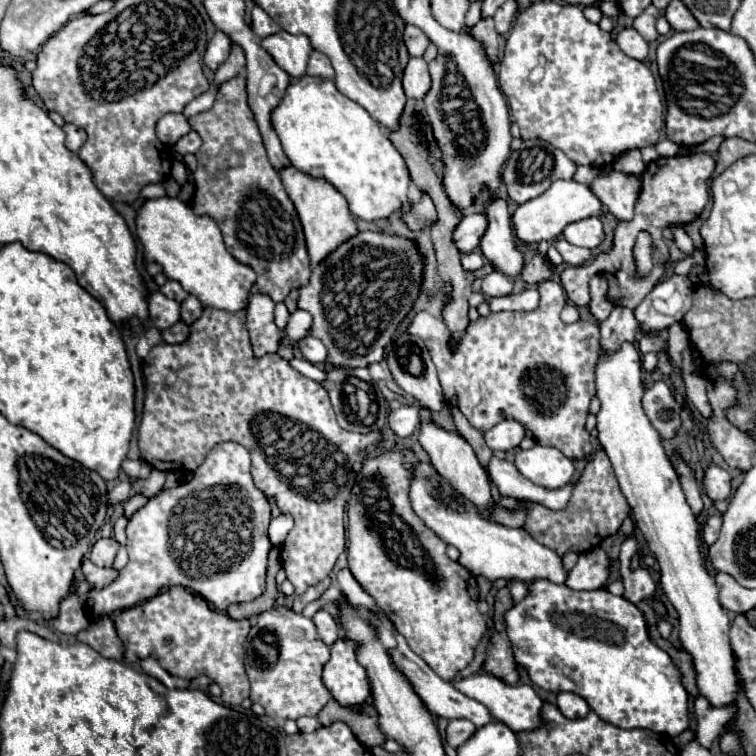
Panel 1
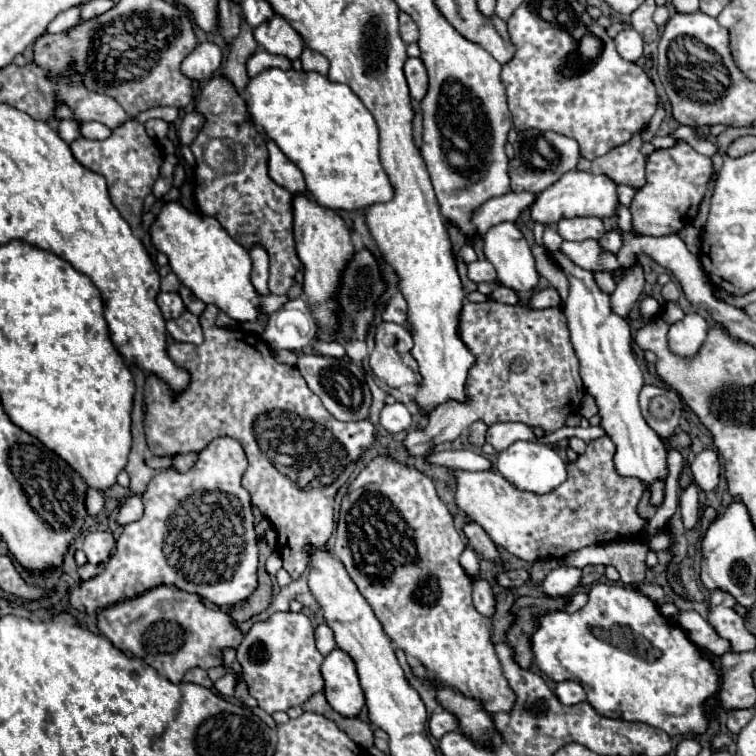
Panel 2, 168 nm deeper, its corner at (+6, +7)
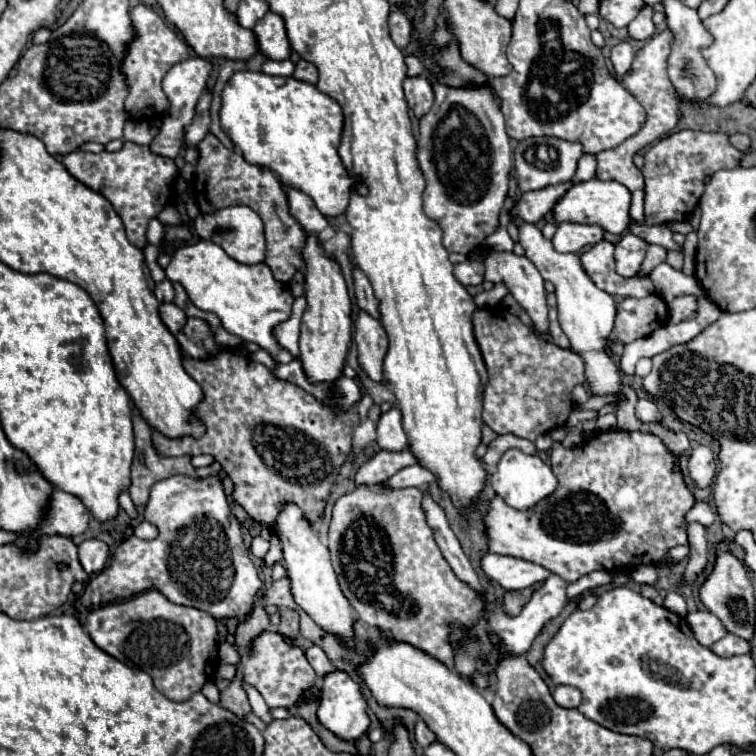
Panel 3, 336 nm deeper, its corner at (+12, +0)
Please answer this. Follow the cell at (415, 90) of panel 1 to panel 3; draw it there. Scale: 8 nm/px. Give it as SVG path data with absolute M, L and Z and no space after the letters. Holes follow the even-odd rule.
M426 76L406 78L404 92L406 92L406 102L412 108L416 118L422 118L432 108L434 90L432 90L432 84L428 82Z

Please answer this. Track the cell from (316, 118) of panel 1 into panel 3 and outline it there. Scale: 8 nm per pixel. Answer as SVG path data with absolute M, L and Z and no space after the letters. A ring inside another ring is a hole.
M250 70L234 72L222 90L220 126L246 162L272 170L286 188L308 194L324 216L346 210L354 180L338 156L342 112L314 84Z

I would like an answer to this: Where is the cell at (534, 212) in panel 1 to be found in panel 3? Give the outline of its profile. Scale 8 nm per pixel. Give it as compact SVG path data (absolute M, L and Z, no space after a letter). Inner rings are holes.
M588 180L588 182L576 182L564 198L556 202L556 208L552 210L558 222L580 222L580 224L598 224L610 234L626 234L632 218L630 218L630 190L614 180Z

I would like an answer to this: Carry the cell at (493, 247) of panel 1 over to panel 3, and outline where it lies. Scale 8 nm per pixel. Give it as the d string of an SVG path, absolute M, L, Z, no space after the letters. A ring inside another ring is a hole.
M490 252L490 256L484 260L486 266L486 280L498 284L504 282L514 296L514 300L528 312L532 318L536 330L546 336L550 332L550 320L548 320L548 306L546 306L546 290L544 290L544 278L536 270L536 266L526 256L516 256L512 252Z

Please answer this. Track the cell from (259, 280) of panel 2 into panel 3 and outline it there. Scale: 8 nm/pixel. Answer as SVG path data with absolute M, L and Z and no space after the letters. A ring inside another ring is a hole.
M228 206L212 214L200 214L196 218L196 232L200 238L212 240L220 248L224 248L224 252L230 258L242 264L264 262L264 226L262 226L260 216L248 206Z

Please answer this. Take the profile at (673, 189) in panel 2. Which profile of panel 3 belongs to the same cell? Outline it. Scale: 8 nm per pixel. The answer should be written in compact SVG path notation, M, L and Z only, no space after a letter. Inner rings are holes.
M682 130L658 140L644 154L646 164L642 168L646 184L646 224L656 226L672 220L688 220L704 192L706 176L722 168L736 168L744 154L746 152L740 152L730 144L728 134L724 132Z

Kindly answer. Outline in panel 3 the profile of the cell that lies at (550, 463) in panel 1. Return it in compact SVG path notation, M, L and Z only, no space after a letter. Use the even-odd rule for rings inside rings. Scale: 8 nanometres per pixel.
M508 450L500 458L496 472L490 476L490 484L508 506L512 506L516 510L526 510L526 508L536 506L542 498L550 496L556 490L558 480L554 476L554 472L550 470L550 466L546 462L542 462L538 456L528 456L520 450Z

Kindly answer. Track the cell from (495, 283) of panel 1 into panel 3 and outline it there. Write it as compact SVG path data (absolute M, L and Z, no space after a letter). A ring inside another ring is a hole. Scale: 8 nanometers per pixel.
M464 260L454 266L454 276L464 286L474 286L484 282L484 264L478 260Z

